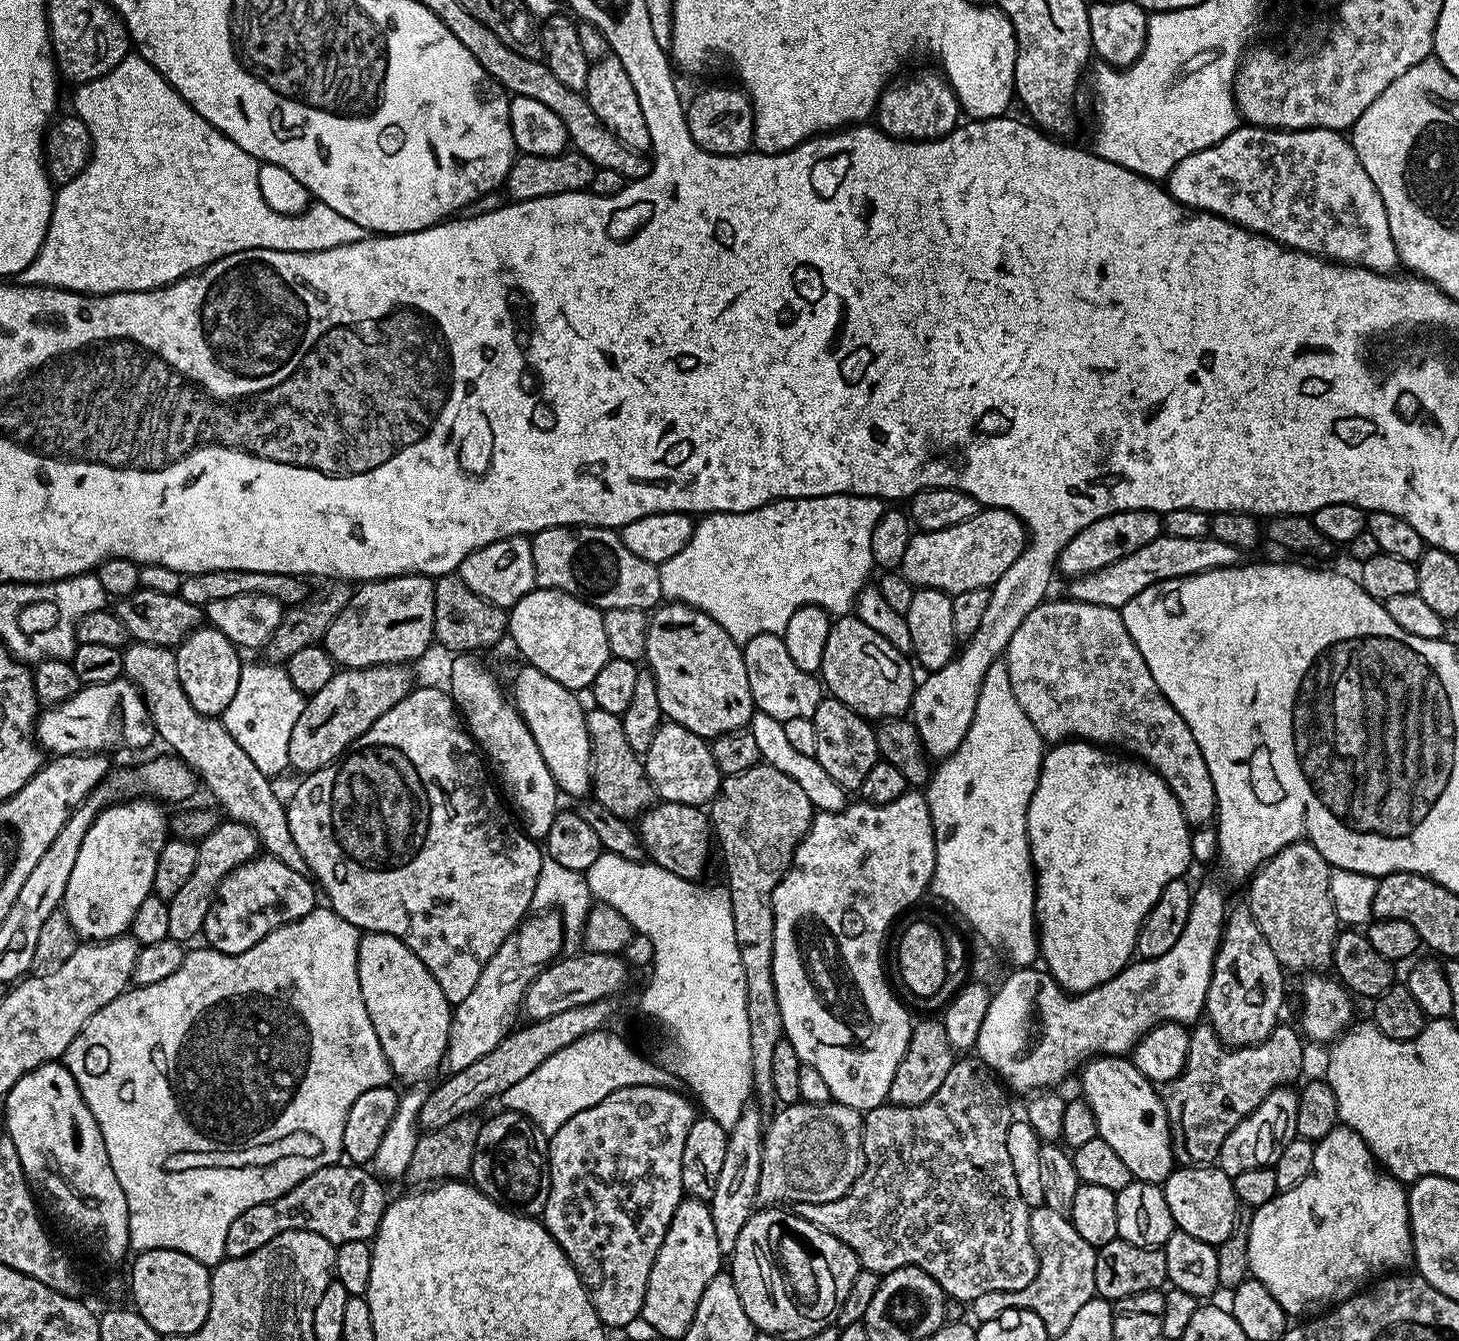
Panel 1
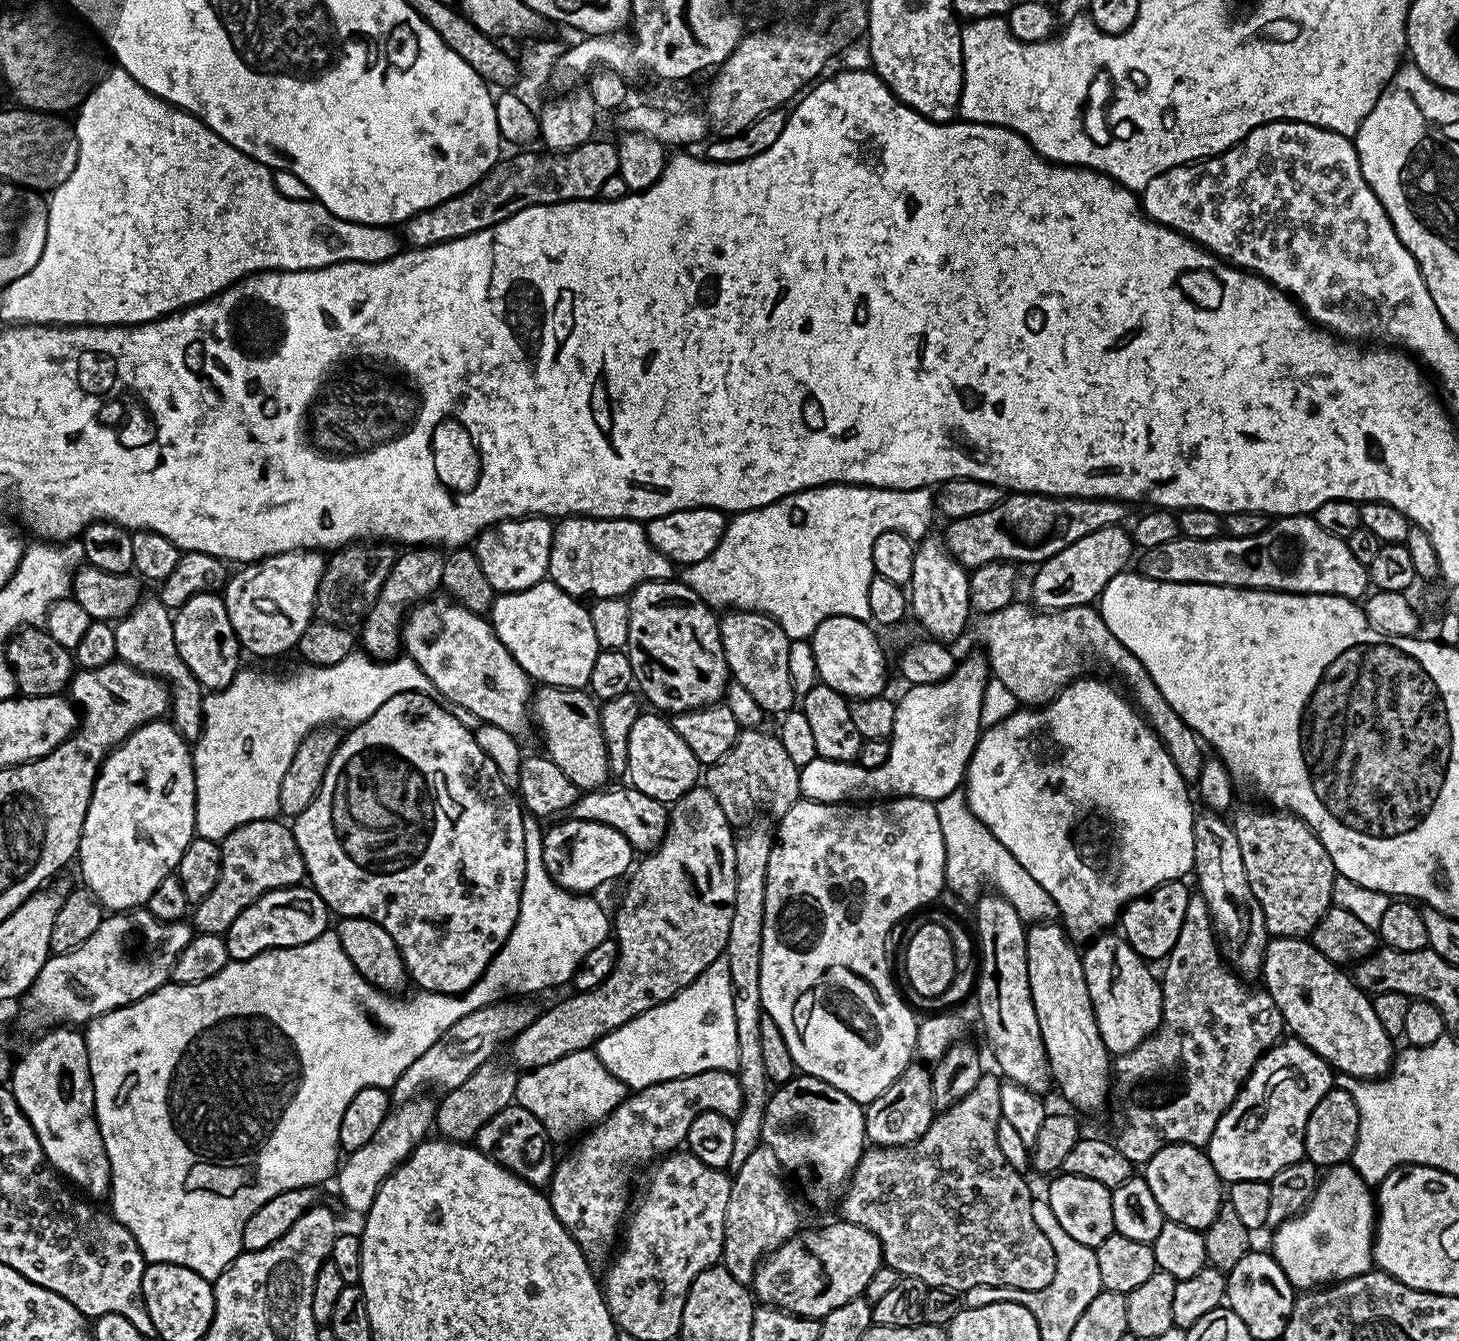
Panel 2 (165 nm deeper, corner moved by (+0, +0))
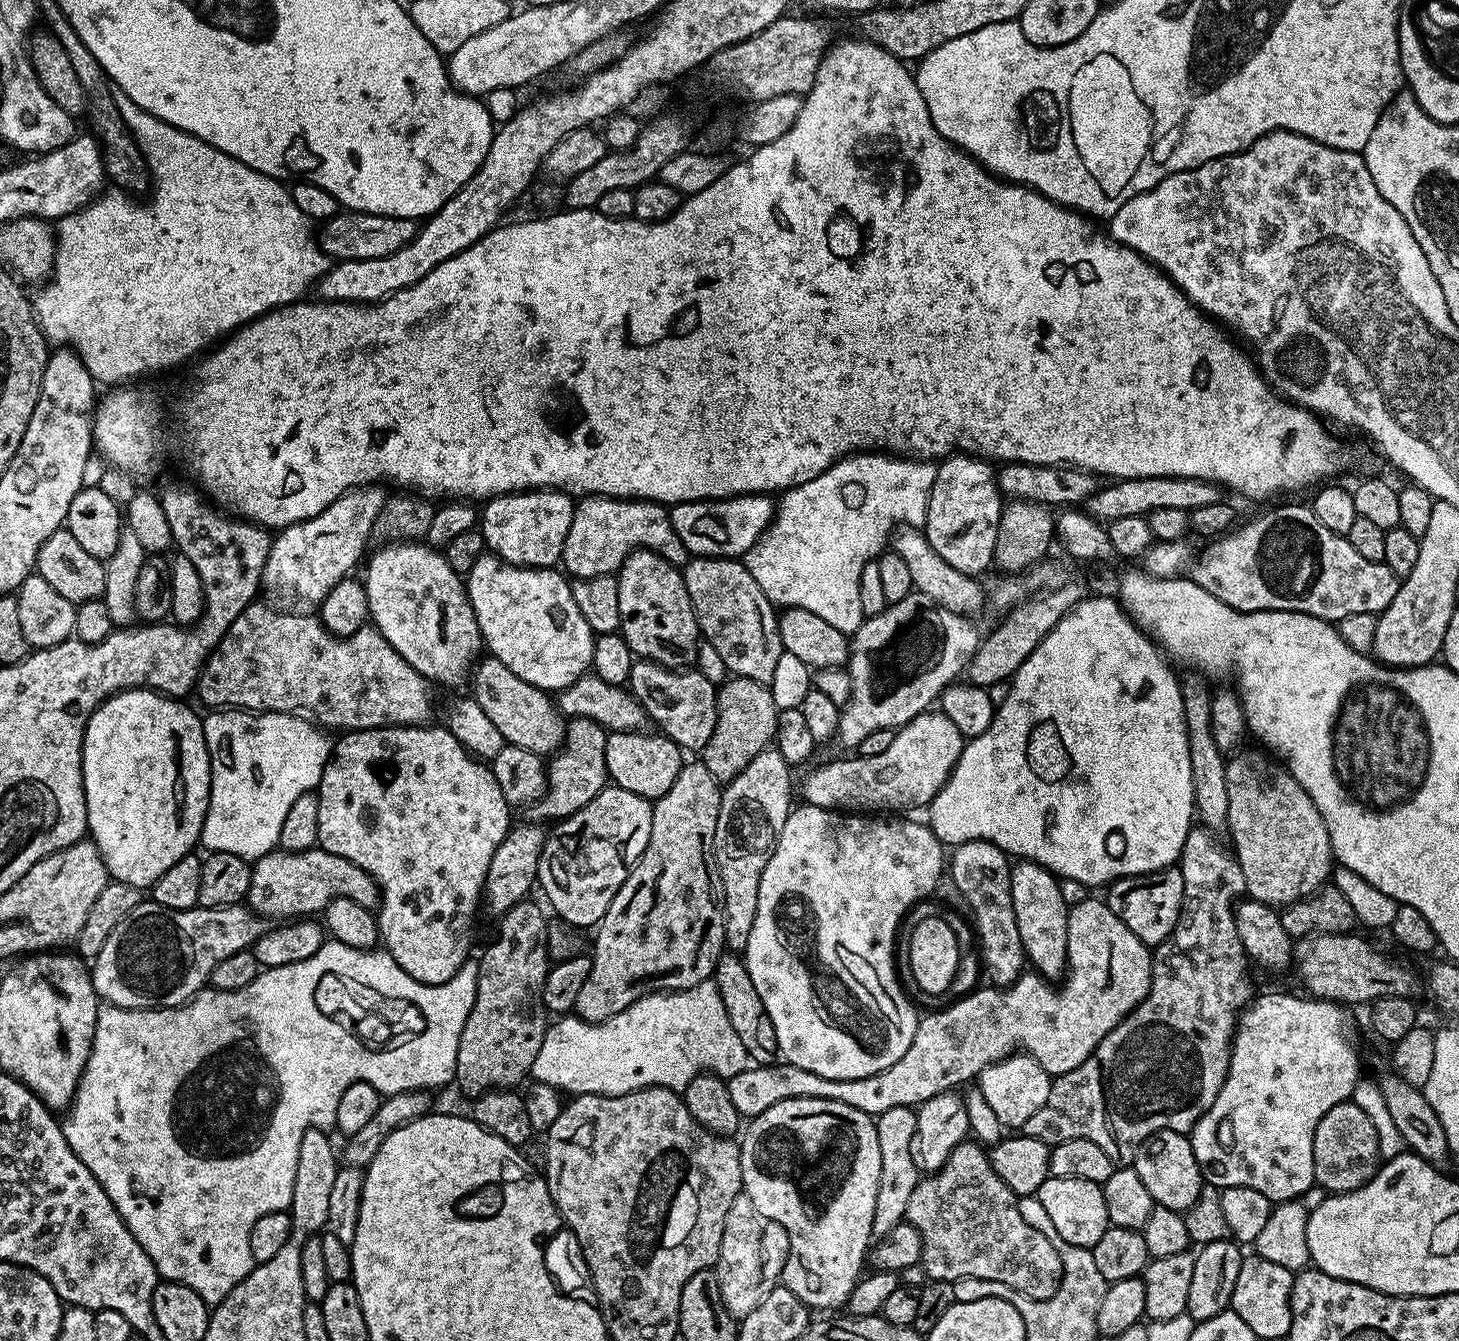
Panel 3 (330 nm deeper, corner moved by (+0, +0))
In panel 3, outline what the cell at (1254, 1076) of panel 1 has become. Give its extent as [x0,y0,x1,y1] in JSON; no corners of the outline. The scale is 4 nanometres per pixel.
[1046,826,1253,1166]

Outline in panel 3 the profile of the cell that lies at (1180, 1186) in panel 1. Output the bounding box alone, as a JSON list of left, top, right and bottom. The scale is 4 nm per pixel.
[1134,1130,1206,1214]

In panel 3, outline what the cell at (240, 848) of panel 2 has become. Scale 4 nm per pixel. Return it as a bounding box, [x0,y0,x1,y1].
[246,846,380,918]

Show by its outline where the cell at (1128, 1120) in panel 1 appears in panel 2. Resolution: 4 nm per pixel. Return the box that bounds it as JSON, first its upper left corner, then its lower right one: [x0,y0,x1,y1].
[1026,923,1110,1112]

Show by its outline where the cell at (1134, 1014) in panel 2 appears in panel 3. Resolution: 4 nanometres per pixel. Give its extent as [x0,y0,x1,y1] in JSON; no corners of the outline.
[727,899,1152,1118]

